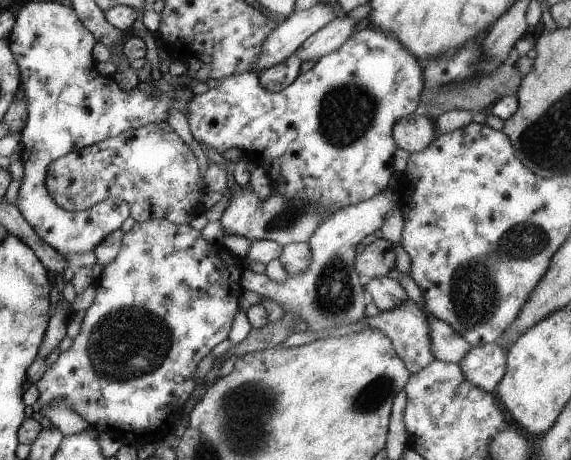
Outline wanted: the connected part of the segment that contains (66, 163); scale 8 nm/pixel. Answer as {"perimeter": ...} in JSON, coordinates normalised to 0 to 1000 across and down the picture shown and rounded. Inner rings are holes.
{"perimeter":[[[291,263],[226,278],[158,317],[128,324],[82,361],[77,391],[91,437],[114,459],[151,457],[172,437],[194,428],[222,441],[226,470],[235,483],[285,474],[313,489],[329,487],[335,467],[345,467],[345,461],[354,457],[347,433],[357,415],[349,400],[342,337]]]}

